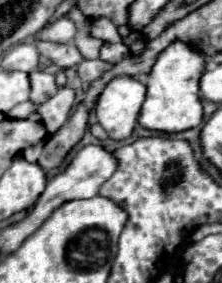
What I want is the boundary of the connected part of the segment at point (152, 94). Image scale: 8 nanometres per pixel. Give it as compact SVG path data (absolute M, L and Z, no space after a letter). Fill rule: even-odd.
M179 41L159 53L153 69L147 75L147 97L139 113L139 125L143 129L161 133L181 133L199 127L203 123L203 105L199 97L199 77L203 71L203 55L191 53L191 49L183 49Z

